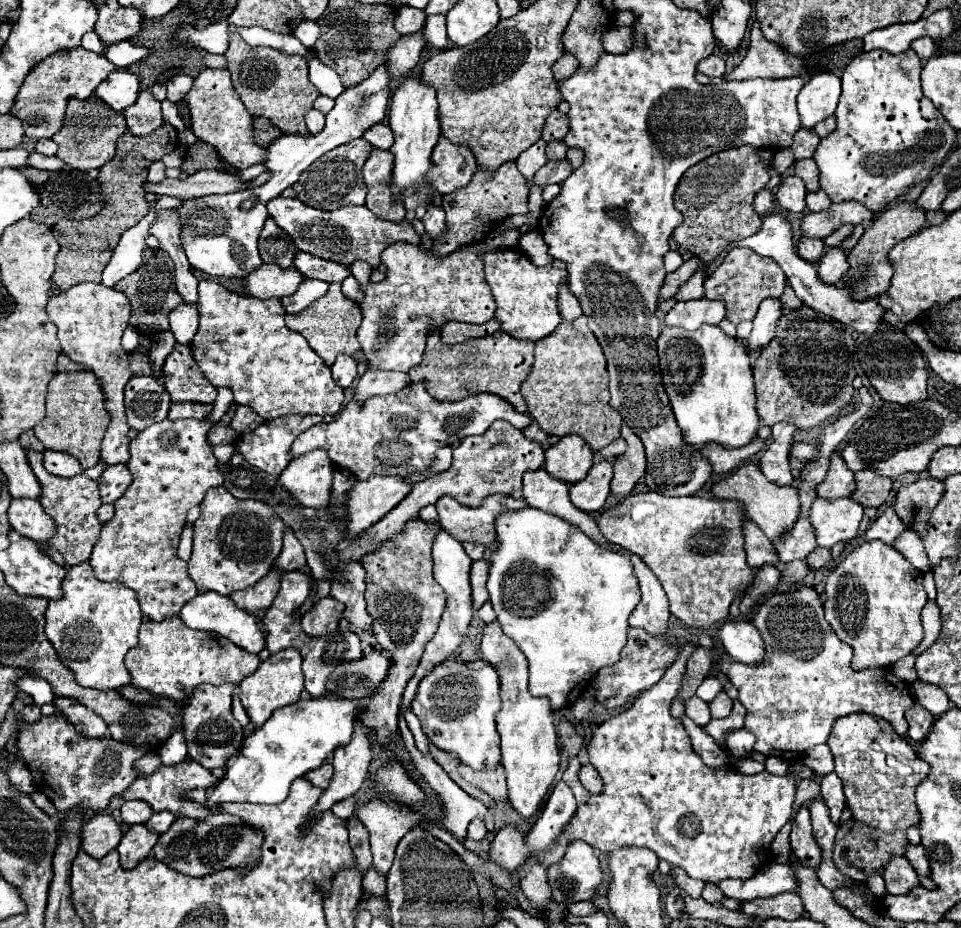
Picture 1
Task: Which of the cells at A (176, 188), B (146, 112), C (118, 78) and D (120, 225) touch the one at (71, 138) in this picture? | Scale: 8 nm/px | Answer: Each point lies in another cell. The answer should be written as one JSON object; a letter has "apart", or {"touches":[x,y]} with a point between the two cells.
{"A":"apart","B":{"touches":[125,120]},"C":{"touches":[107,104]},"D":{"touches":[114,151]}}

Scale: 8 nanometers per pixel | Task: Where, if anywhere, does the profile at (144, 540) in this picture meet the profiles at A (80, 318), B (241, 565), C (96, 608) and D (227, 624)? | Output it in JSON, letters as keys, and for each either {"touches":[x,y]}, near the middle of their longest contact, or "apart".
{"A":{"touches":[129,451]},"B":{"touches":[191,578]},"C":{"touches":[121,583]},"D":{"touches":[185,602]}}

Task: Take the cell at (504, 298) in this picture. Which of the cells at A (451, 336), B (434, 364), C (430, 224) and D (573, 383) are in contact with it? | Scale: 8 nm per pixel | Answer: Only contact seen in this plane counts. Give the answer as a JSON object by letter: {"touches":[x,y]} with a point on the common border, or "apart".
{"A":{"touches":[499,321]},"B":{"touches":[516,337]},"C":"apart","D":{"touches":[549,334]}}

